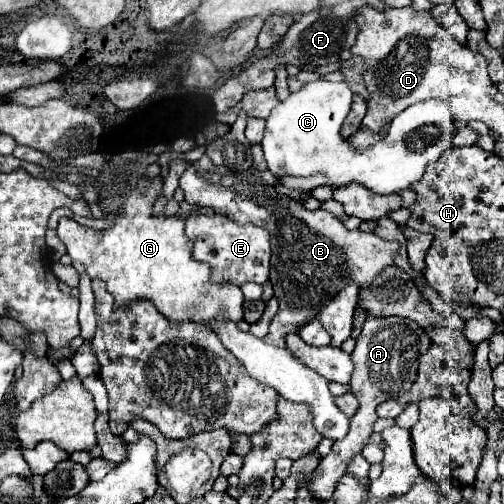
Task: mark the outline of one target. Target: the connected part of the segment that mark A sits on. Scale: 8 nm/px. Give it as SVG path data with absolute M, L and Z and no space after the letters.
M388 316L388 318L372 318L372 320L364 322L362 332L356 338L354 352L350 354L352 364L354 364L354 372L350 378L350 392L358 398L360 408L350 420L348 436L338 440L332 446L332 452L320 460L320 476L310 484L310 490L316 498L320 498L320 500L332 498L332 492L334 492L338 480L348 470L348 464L352 462L352 458L356 454L362 452L362 448L366 446L366 442L370 440L370 436L374 432L372 426L378 420L376 406L382 400L398 398L402 392L406 392L414 384L414 380L418 376L418 358L430 348L430 344L432 342L430 342L428 334L424 332L424 328L420 328L412 320Z

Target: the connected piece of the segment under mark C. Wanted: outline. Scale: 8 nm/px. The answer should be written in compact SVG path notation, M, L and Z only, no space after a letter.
M314 80L304 84L298 92L292 92L286 100L282 100L266 120L264 130L264 158L268 162L268 170L272 174L298 174L298 176L310 176L314 172L324 172L330 182L330 188L346 186L350 182L360 182L372 192L378 194L392 194L400 192L404 188L410 188L410 184L418 182L430 162L436 162L438 156L452 146L452 136L456 134L454 126L454 114L452 110L438 98L430 98L426 102L418 102L404 112L400 112L392 120L392 134L388 134L384 140L376 142L368 150L356 150L350 146L346 138L340 136L340 126L344 118L348 116L352 106L352 90L346 82L326 82L326 80Z

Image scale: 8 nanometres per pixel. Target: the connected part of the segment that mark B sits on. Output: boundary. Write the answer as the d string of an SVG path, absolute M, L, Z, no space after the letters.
M202 156L196 164L186 166L180 186L186 192L188 204L198 204L212 208L214 212L228 214L238 224L256 224L276 232L270 282L280 308L272 318L265 340L277 347L285 346L284 336L288 332L296 332L302 322L316 318L320 310L346 286L346 280L354 280L360 288L366 288L374 276L382 272L382 268L394 264L392 258L398 250L396 242L386 242L376 234L366 234L360 230L346 230L330 212L310 212L302 204L294 204L288 196L276 192L274 186L262 184L262 180L252 172L234 172L226 166L216 166L208 156Z

